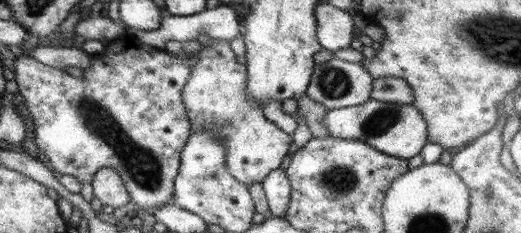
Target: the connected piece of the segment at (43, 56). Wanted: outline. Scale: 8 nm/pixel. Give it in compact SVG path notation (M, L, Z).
M44 42L30 49L29 55L42 65L59 71L65 71L67 67L75 67L82 71L87 69L90 62L90 56L78 47L50 47L44 46Z

